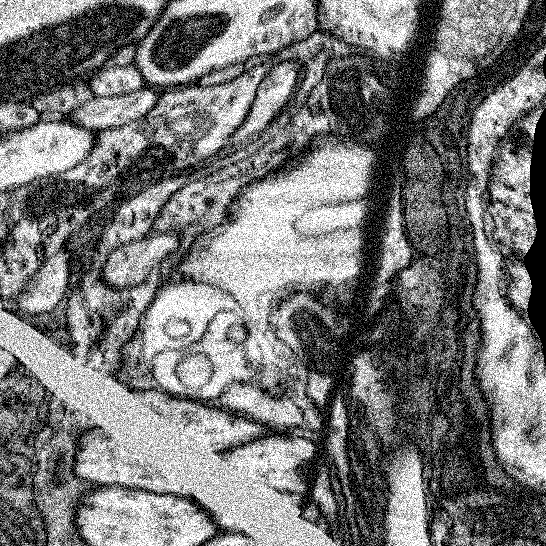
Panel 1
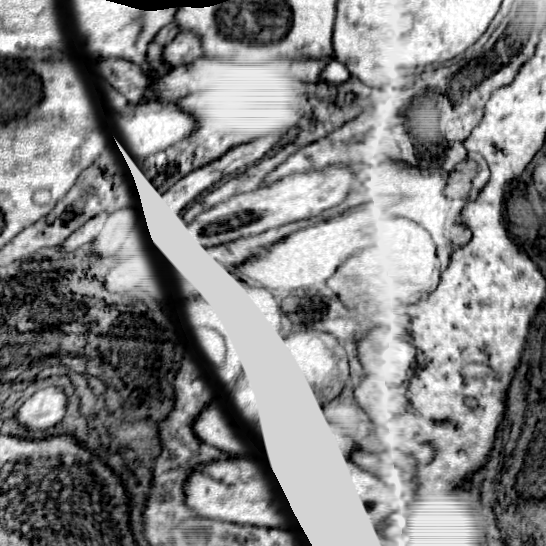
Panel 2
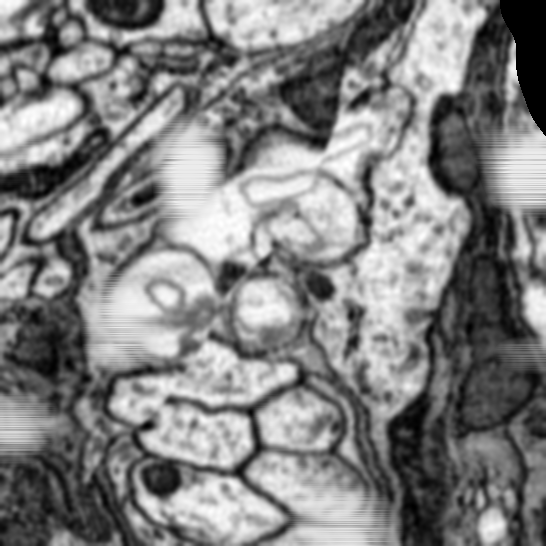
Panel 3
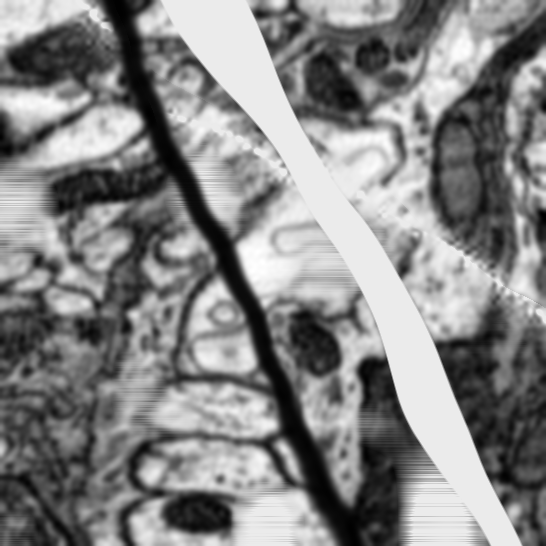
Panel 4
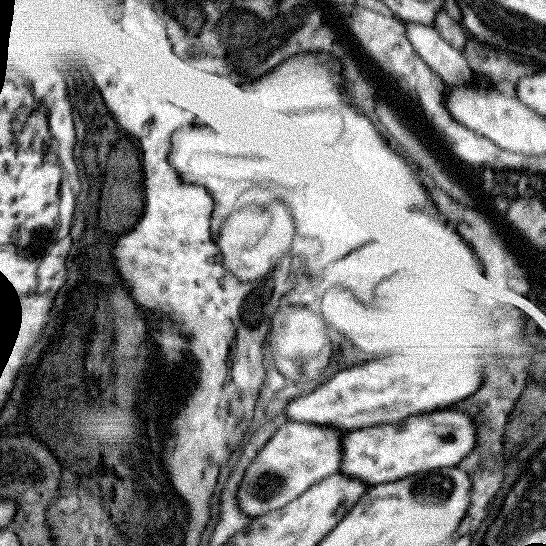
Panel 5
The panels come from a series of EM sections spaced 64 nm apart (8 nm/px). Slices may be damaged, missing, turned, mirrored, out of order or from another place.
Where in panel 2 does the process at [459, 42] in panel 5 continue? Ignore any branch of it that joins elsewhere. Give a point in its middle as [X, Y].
[187, 46]

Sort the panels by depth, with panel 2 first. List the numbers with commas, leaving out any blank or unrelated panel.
2, 3, 5, 4, 1

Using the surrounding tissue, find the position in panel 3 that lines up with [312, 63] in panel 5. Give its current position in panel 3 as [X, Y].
[255, 135]

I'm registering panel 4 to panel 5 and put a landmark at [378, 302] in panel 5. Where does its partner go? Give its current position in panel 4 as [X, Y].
[238, 328]

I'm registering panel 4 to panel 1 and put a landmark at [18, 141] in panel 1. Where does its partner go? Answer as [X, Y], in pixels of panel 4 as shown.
[60, 127]

